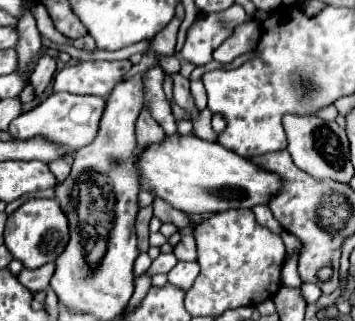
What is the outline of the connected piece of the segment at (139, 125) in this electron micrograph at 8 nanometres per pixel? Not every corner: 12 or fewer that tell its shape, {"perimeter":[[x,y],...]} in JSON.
{"perimeter":[[142,109],[136,121],[136,155],[166,135],[152,119],[148,109]]}

